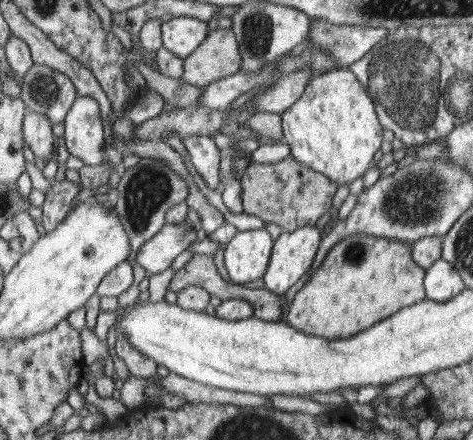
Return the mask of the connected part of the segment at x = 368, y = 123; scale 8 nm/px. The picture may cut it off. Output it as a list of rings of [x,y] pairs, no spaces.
[[[347,68],[327,71],[311,78],[299,100],[282,112],[282,135],[283,142],[288,144],[290,154],[297,163],[325,174],[338,186],[362,178],[371,162],[377,158],[377,152],[383,143],[383,127],[378,120],[372,96],[369,96],[366,84],[362,84]]]

